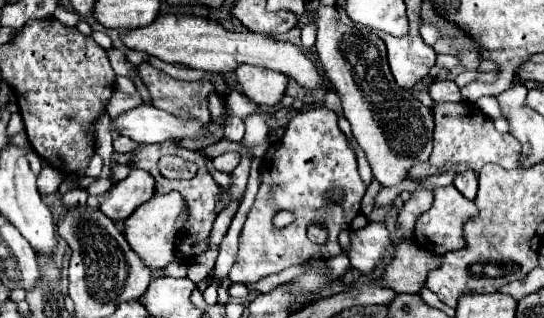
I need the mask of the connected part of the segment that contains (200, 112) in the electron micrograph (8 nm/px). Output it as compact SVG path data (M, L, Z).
M149 63L139 65L139 75L149 89L151 103L159 109L181 119L197 119L203 125L211 121L207 97L217 93L211 79L179 81L151 67Z

